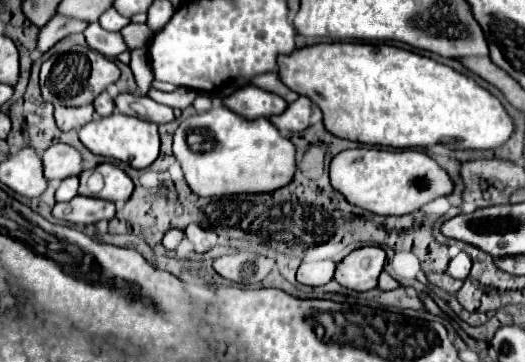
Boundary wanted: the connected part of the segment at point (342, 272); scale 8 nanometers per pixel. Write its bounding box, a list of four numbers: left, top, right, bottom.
[335,246,385,292]

